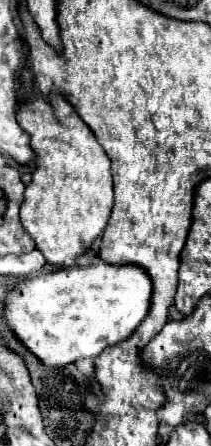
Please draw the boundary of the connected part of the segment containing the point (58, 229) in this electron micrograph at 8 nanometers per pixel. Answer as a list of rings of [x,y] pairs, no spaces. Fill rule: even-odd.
[[[33,89],[33,97],[19,107],[19,123],[31,135],[31,147],[37,153],[33,183],[25,189],[21,205],[21,223],[47,263],[63,267],[83,257],[109,221],[113,209],[109,159],[93,131],[59,95],[47,101]]]

